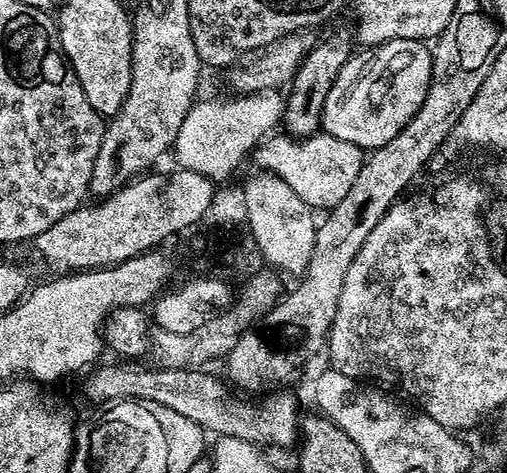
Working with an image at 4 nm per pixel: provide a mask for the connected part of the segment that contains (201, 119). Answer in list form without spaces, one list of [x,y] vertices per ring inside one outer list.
[[[281,90],[234,93],[231,96],[231,99],[199,98],[188,109],[184,125],[180,125],[180,133],[176,133],[172,148],[172,155],[178,158],[179,168],[200,173],[220,183],[231,175],[246,154],[247,158],[277,128],[274,126],[282,123],[284,95]]]

